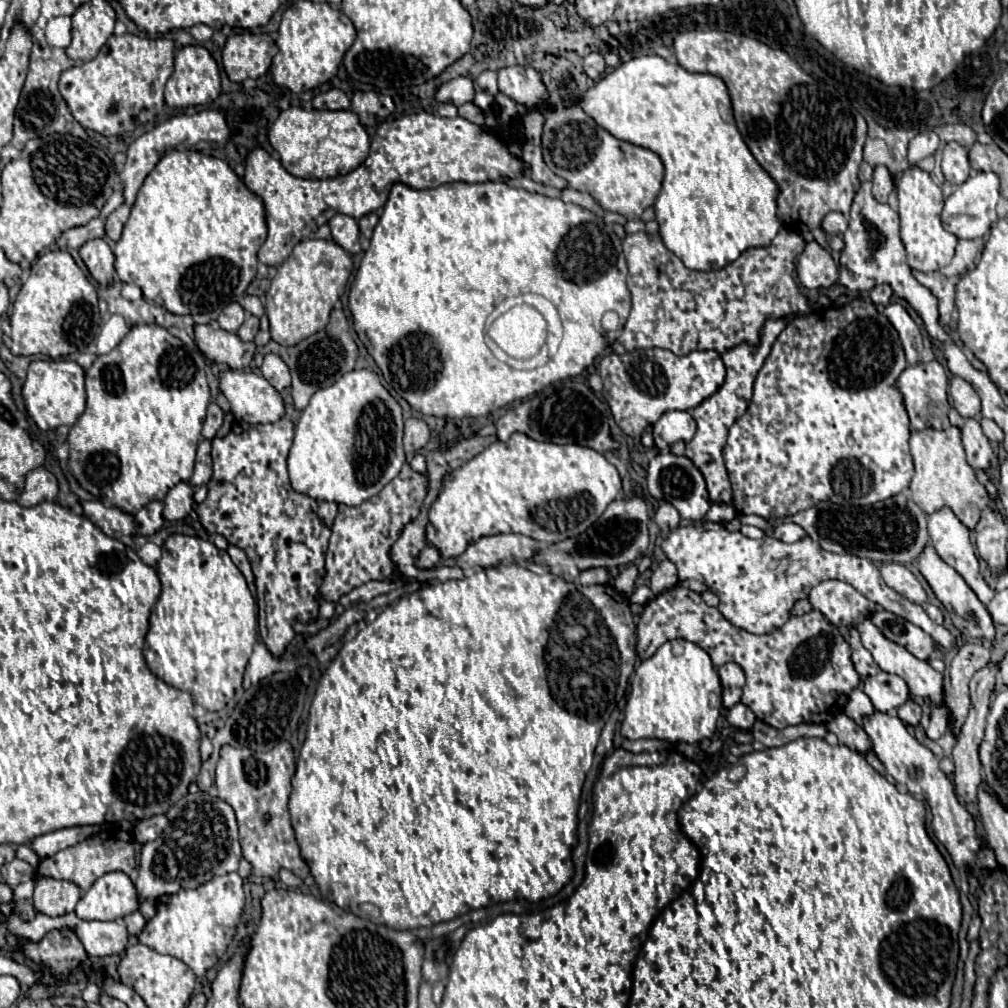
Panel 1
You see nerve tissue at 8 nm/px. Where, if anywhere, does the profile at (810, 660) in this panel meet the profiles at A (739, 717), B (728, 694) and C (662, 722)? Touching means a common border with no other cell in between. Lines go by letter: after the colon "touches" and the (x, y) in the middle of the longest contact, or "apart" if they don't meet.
A: touches (749, 709)
B: touches (743, 673)
C: touches (689, 641)

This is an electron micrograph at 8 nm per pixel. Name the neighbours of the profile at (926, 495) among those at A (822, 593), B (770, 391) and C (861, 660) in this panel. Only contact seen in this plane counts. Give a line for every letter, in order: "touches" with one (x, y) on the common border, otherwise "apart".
A: apart
B: touches (912, 460)
C: apart

